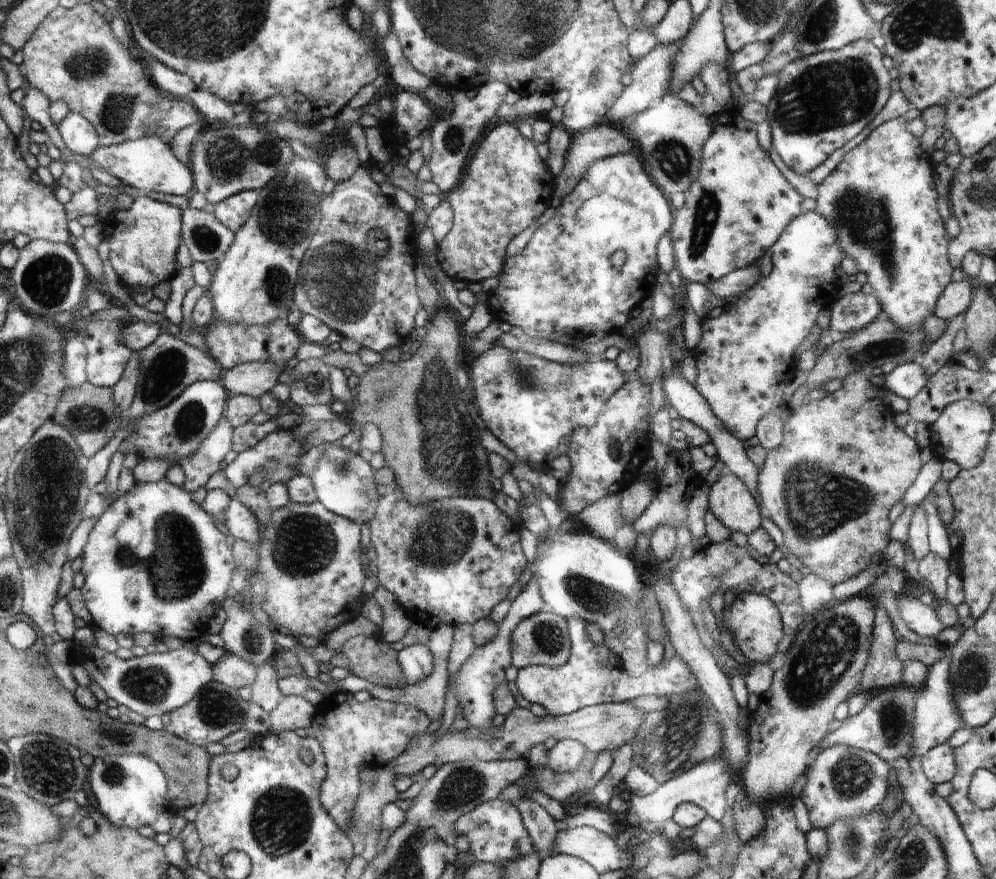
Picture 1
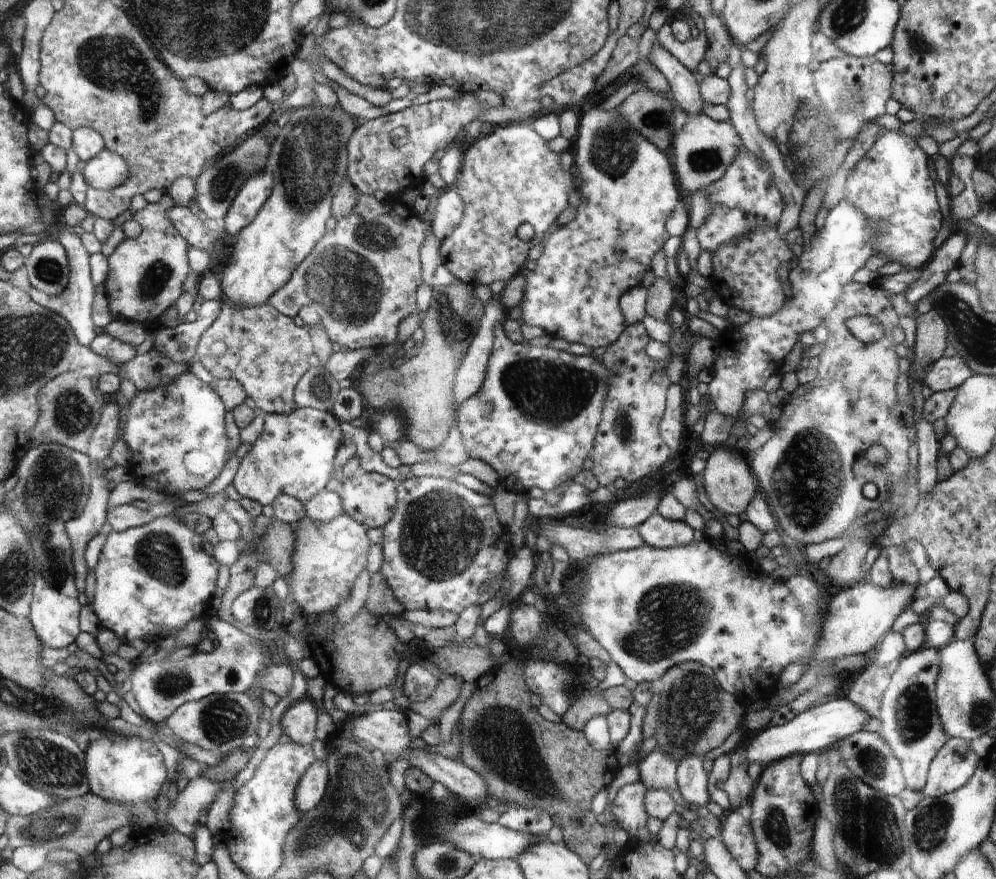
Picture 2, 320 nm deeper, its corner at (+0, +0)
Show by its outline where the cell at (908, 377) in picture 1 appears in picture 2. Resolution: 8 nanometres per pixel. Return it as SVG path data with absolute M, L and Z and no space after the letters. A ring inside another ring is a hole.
M958 355L940 357L928 370L922 384L933 392L958 389L970 379L973 370Z

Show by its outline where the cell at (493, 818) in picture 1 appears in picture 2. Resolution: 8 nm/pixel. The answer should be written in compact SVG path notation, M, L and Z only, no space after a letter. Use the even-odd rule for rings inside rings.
M509 806L506 812L502 813L497 821L500 826L523 832L525 835L546 838L550 828L555 825L554 820L545 810Z

